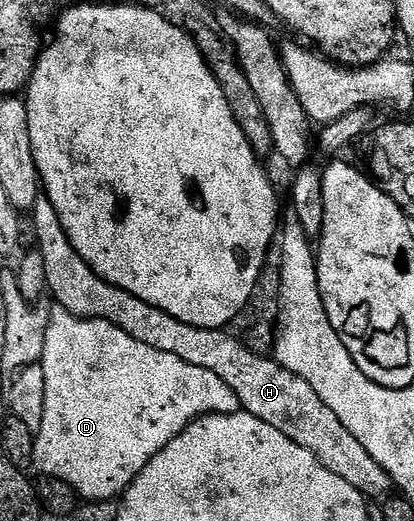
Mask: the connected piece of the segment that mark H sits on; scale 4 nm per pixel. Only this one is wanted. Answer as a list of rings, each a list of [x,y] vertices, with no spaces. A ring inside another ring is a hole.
[[[40,196],[32,207],[33,214],[37,247],[46,264],[47,287],[61,309],[77,318],[99,318],[110,322],[128,332],[128,336],[152,348],[160,348],[160,352],[172,352],[172,356],[180,356],[180,360],[188,360],[188,364],[216,372],[216,376],[236,392],[245,413],[264,420],[264,424],[272,424],[272,428],[284,432],[284,436],[311,450],[328,469],[336,472],[336,476],[348,480],[348,484],[367,496],[385,495],[385,490],[391,489],[392,479],[386,469],[366,451],[356,436],[352,436],[352,432],[348,432],[348,428],[344,428],[344,424],[340,424],[340,416],[336,416],[324,400],[314,397],[314,389],[304,379],[297,378],[273,357],[254,355],[245,341],[229,338],[225,329],[209,330],[184,324],[168,316],[168,312],[132,296],[132,292],[124,292],[105,282],[97,269],[93,265],[90,267],[78,255],[79,249],[68,240],[59,213],[49,198]]]

